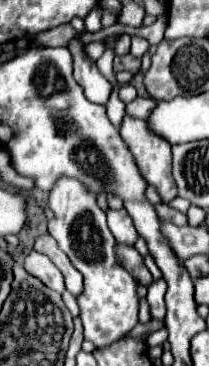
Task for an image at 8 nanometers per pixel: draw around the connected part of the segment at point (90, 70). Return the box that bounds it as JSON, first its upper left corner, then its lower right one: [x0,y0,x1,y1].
[68,40,112,106]

